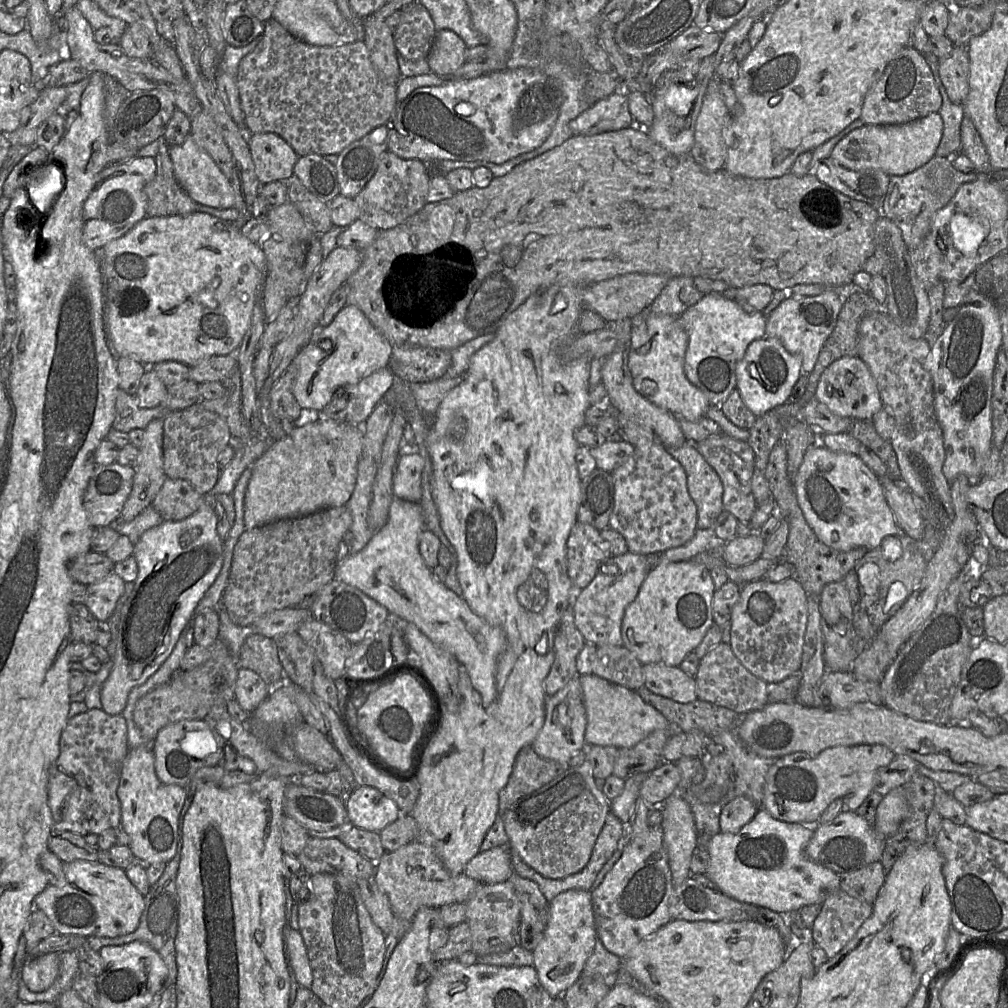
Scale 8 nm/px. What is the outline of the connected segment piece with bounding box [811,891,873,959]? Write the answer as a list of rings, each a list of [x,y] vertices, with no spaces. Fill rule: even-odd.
[[[843,891],[827,895],[811,927],[812,943],[821,948],[828,959],[835,957],[870,917],[872,907],[873,904]]]

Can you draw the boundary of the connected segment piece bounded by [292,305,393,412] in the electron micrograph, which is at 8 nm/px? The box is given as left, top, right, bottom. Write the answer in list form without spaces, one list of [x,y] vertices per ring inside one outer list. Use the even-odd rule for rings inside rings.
[[[343,307],[328,326],[318,328],[296,356],[297,375],[292,394],[301,410],[321,412],[339,387],[358,383],[370,374],[388,368],[392,347],[358,307]]]

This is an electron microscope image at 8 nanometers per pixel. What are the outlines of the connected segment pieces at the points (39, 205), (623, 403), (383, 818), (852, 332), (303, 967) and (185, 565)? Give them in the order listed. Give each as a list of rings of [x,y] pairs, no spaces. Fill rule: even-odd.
[[[47,162],[29,173],[25,184],[30,213],[34,218],[46,216],[64,188],[64,174],[56,163]]]
[[[631,319],[608,323],[607,327],[613,330],[619,339],[619,348],[604,359],[601,370],[601,383],[607,390],[607,403],[609,403],[610,408],[650,427],[655,433],[657,441],[666,448],[680,447],[686,442],[686,439],[680,429],[678,418],[669,411],[646,400],[633,387],[632,376],[628,367]]]
[[[356,786],[345,807],[352,826],[372,832],[380,832],[400,816],[396,802],[371,786]]]
[[[854,292],[844,301],[835,327],[822,347],[813,370],[807,376],[807,385],[802,397],[803,406],[815,399],[815,390],[824,370],[835,360],[856,355],[858,324],[867,313],[883,311],[869,292]]]
[[[286,928],[285,945],[288,961],[297,983],[307,989],[313,982],[312,969],[303,937],[299,930]]]
[[[204,502],[198,510],[181,521],[162,521],[145,531],[134,545],[132,556],[138,566],[138,575],[132,592],[122,597],[123,630],[116,644],[111,672],[101,689],[102,709],[109,715],[120,715],[129,692],[153,675],[172,653],[182,631],[190,622],[199,601],[214,583],[223,562],[223,541],[217,533],[218,517]]]

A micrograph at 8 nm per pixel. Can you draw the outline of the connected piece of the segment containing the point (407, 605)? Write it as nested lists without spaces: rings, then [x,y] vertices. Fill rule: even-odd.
[[[394,497],[389,508],[387,523],[374,533],[360,552],[338,561],[334,579],[358,588],[383,605],[390,617],[415,624],[433,643],[453,654],[459,664],[466,669],[473,687],[481,695],[483,707],[486,708],[497,698],[495,675],[499,657],[506,648],[506,635],[501,627],[489,624],[474,613],[461,596],[448,589],[432,574],[431,568],[426,566],[419,552],[419,535],[424,530],[424,519],[419,502],[409,502]]]

